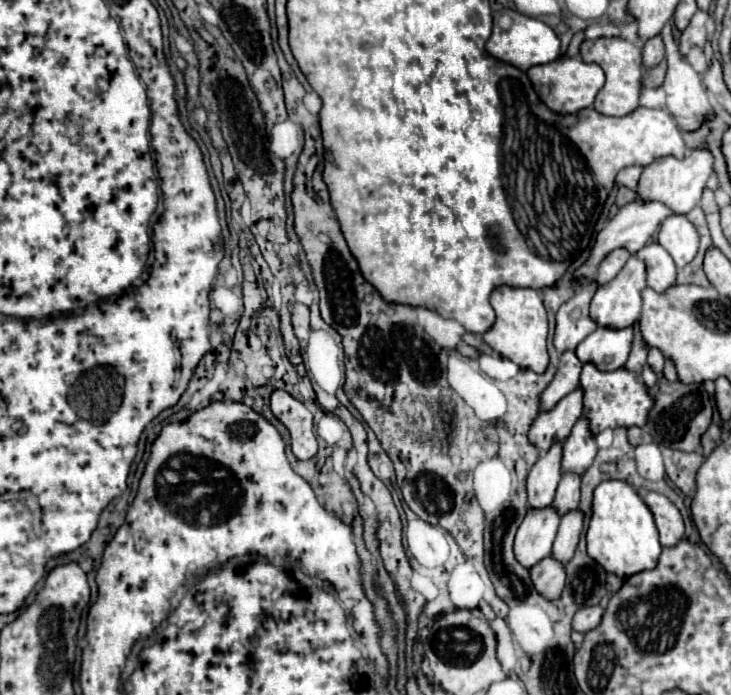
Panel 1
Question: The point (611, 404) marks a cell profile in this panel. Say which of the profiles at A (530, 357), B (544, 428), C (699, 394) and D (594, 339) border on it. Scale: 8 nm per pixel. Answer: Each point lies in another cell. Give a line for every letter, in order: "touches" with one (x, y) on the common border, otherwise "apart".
A: apart
B: touches (582, 400)
C: touches (650, 407)
D: touches (600, 369)

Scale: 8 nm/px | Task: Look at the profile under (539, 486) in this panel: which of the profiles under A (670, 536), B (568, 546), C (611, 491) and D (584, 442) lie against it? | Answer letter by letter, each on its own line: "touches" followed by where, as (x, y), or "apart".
A: apart
B: apart
C: apart
D: touches (560, 458)

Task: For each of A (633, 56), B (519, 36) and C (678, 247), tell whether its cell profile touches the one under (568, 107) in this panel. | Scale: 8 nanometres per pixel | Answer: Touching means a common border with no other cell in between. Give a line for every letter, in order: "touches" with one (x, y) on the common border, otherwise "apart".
A: touches (603, 73)
B: touches (543, 63)
C: apart

